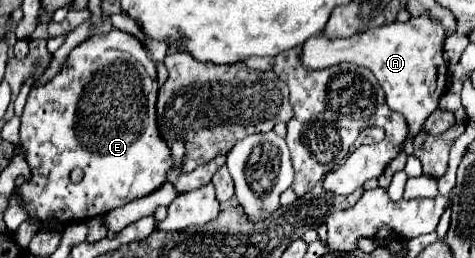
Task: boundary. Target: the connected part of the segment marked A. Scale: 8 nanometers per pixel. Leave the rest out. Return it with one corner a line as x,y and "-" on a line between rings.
429,16
411,18
409,22
391,22
379,28
357,32
349,38
327,38
325,34
311,36
303,44
303,66
319,70
339,62
351,62
369,68
385,90
391,110
405,116
409,134
403,144
407,156
413,154
413,140
421,132
427,116
439,106
439,100
447,88
447,64
443,58
445,28
441,22

